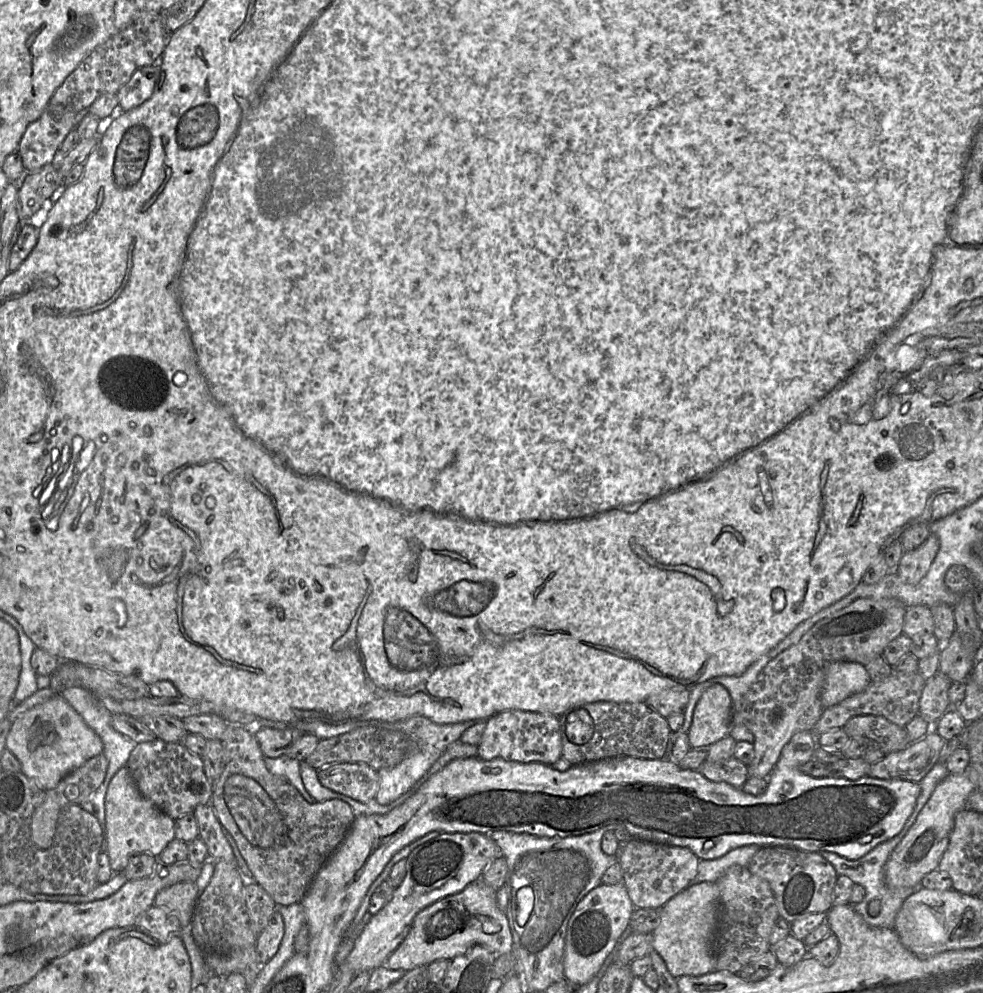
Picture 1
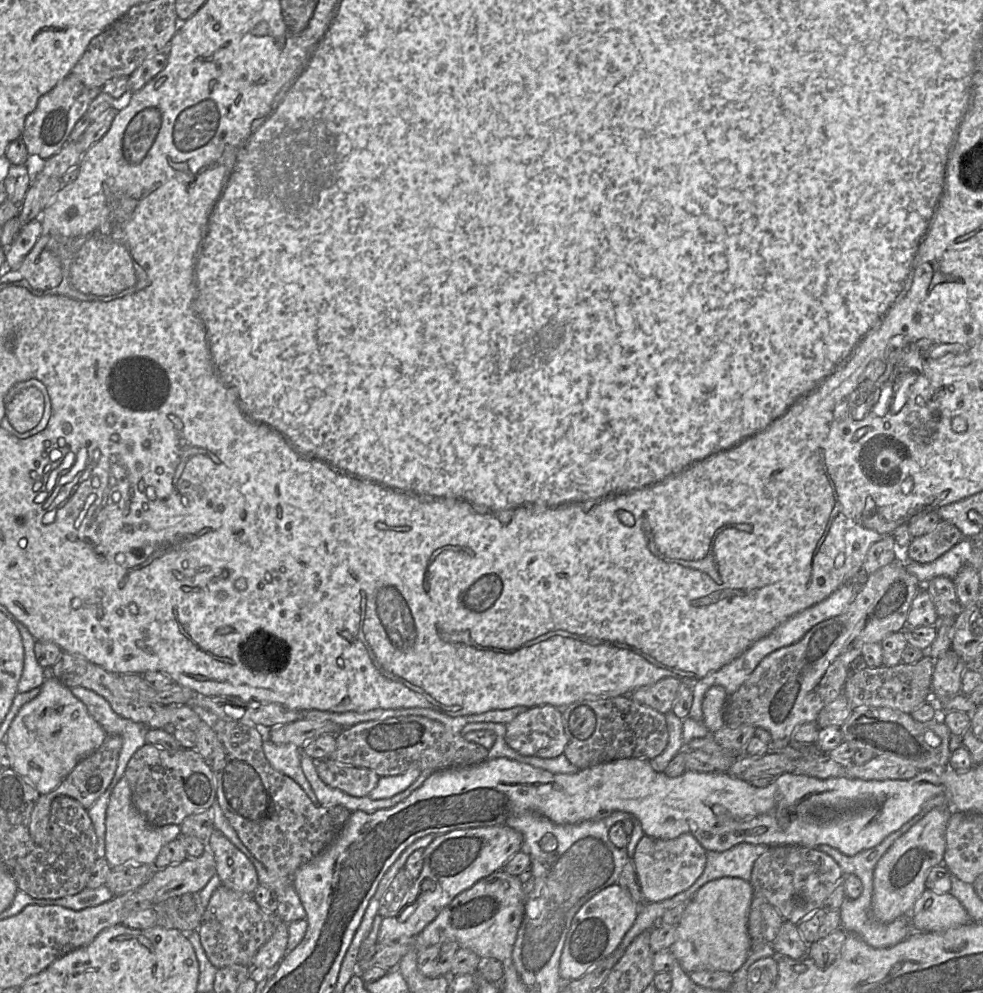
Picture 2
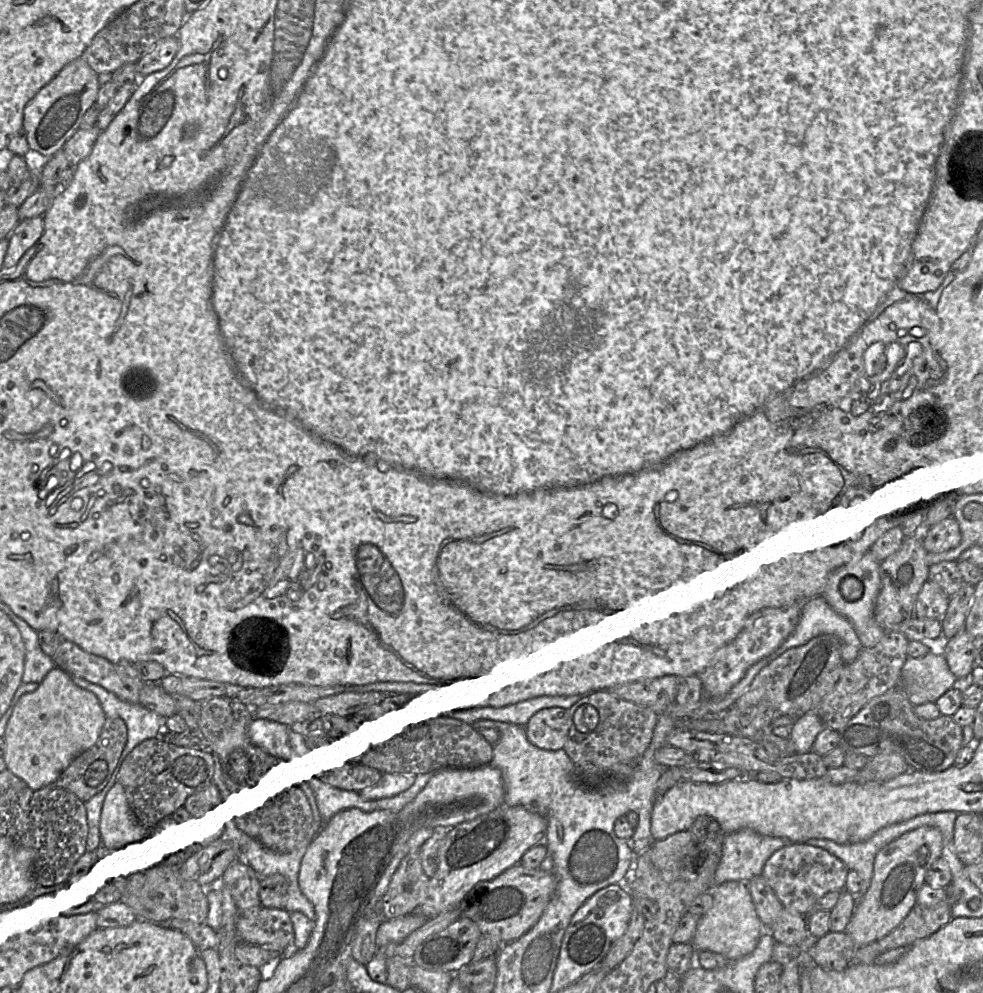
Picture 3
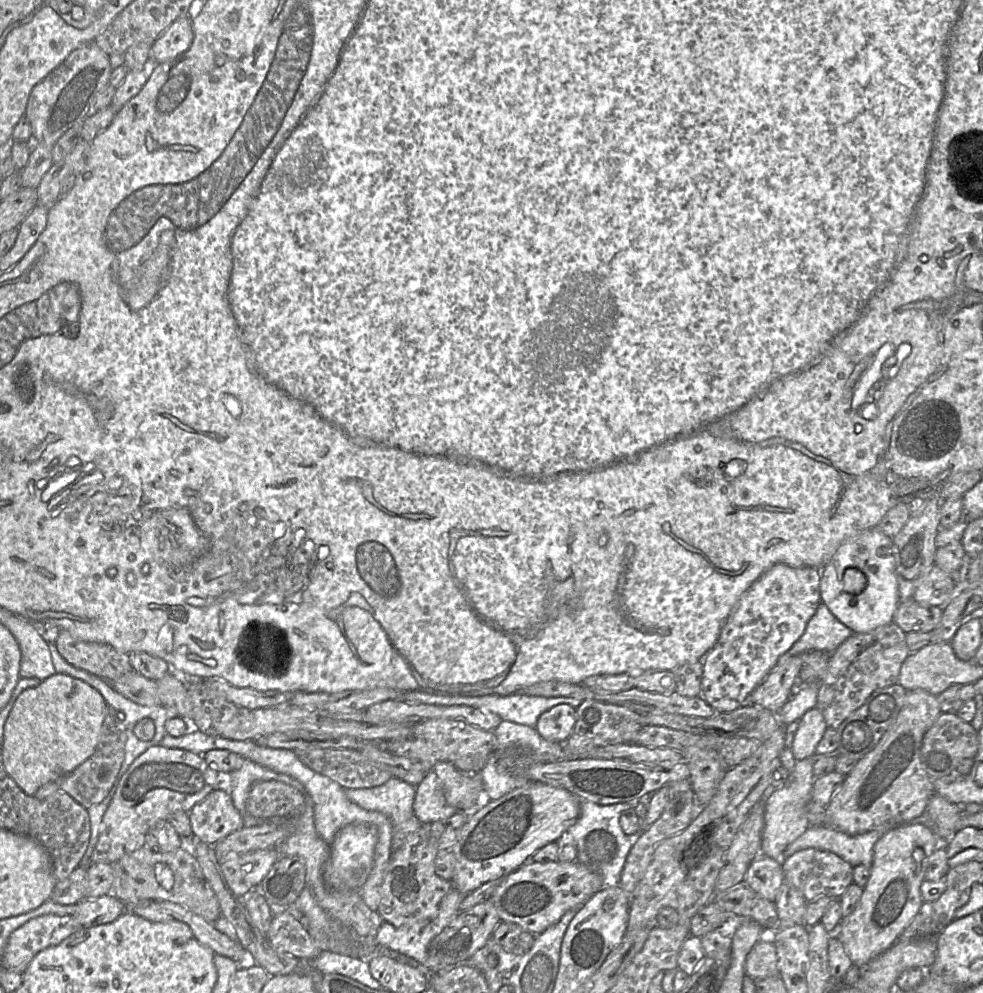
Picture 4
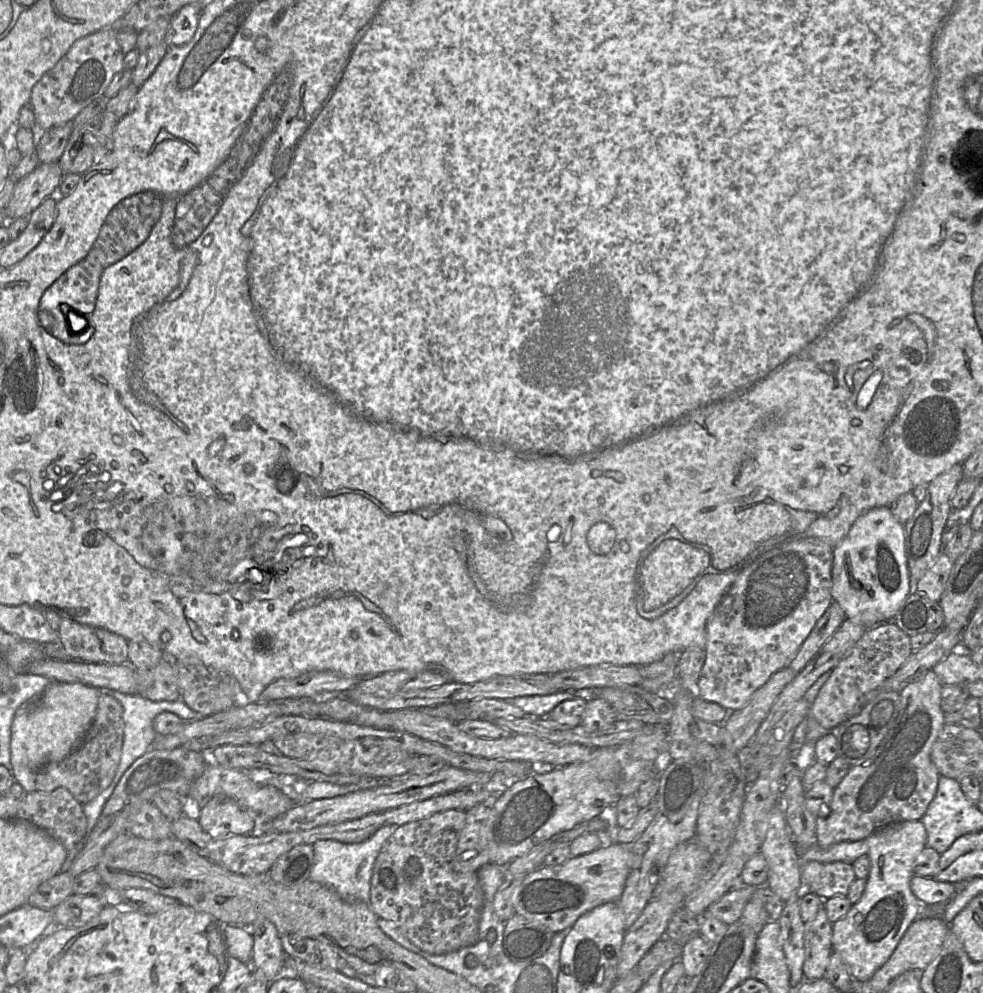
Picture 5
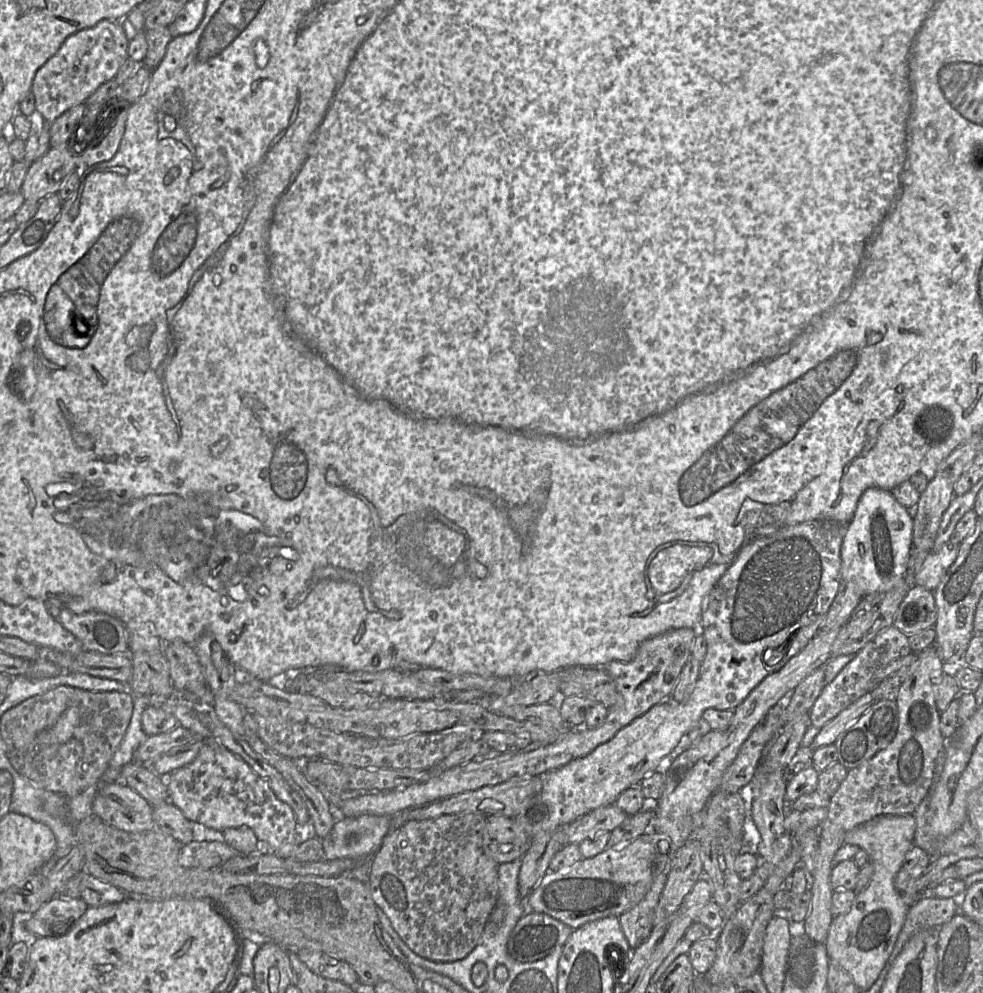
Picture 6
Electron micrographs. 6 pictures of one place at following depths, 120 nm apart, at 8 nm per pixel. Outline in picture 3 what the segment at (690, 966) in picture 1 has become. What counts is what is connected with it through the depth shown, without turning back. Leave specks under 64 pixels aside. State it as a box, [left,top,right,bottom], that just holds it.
[691,881,766,960]

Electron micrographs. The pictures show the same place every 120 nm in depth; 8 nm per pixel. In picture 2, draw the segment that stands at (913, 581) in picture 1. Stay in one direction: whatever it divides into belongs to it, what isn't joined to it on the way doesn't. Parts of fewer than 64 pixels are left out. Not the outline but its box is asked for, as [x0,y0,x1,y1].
[907,520,962,563]

